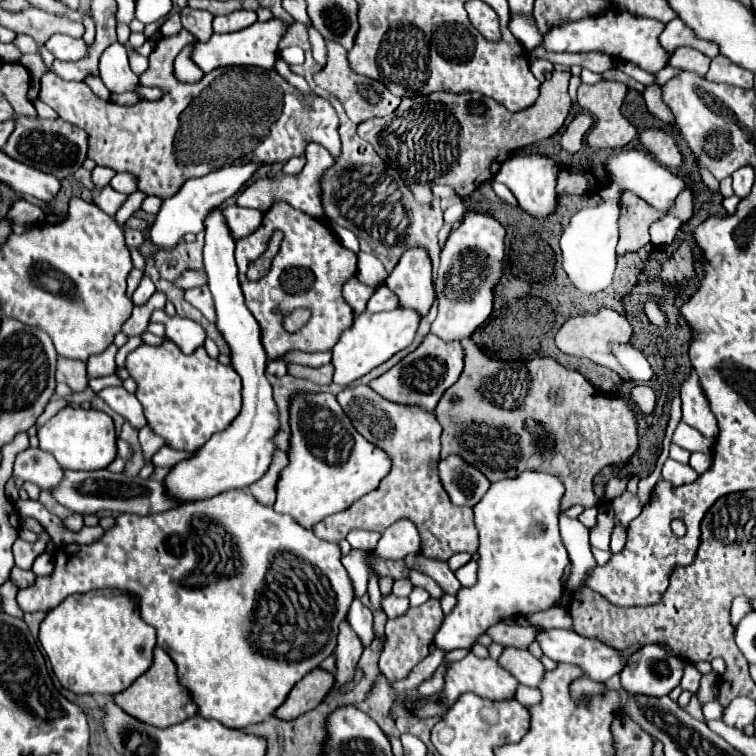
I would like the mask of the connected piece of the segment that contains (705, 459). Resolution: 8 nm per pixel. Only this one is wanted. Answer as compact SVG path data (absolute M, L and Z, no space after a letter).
M700 452L691 453L689 465L700 475L710 467L711 457Z

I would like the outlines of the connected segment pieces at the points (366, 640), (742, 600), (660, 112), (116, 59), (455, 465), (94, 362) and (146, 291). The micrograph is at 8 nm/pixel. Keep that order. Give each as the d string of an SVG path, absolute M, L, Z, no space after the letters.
M358 599L352 601L350 611L346 615L346 623L360 637L360 641L362 641L364 647L368 647L372 643L372 639L374 639L374 631L372 631L372 611L368 607L364 607Z
M736 597L734 601L732 601L732 613L730 613L731 624L736 629L737 623L748 613L748 611L752 611L750 609L750 605L748 605L748 601L746 601L746 597Z
M648 85L644 89L644 101L646 101L646 107L652 115L656 115L658 119L662 119L664 123L672 123L670 121L670 111L668 107L662 103L660 99L660 87L654 87L654 85Z
M112 43L108 51L102 53L100 57L100 79L108 87L112 95L134 91L136 85L140 85L138 75L132 73L128 65L128 55L126 47L120 43Z
M448 457L438 463L440 479L452 499L452 503L474 507L488 491L490 481L474 467L462 463L458 457Z
M110 345L102 355L92 355L92 357L86 361L86 367L88 367L88 379L112 375L114 369L116 369L116 363L114 363L116 351L118 351L118 347L116 347L116 345Z
M144 275L139 283L139 286L133 293L132 301L134 305L143 305L155 291L156 287L152 280Z

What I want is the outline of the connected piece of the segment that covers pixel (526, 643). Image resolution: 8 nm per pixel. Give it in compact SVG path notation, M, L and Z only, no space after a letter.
M492 625L488 627L486 635L492 637L492 641L500 643L502 647L516 647L516 649L528 649L534 641L534 627L522 627L522 625Z

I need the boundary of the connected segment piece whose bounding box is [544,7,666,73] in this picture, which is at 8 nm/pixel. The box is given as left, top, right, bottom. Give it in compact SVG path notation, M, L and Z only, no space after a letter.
M610 7L608 11L582 19L576 23L566 23L562 27L552 29L546 37L546 49L548 51L558 51L558 53L582 53L582 51L602 51L610 57L624 59L636 63L644 71L658 71L666 65L666 51L658 43L658 35L662 33L664 23L658 19L646 19L646 17L636 17L628 11L618 11Z

